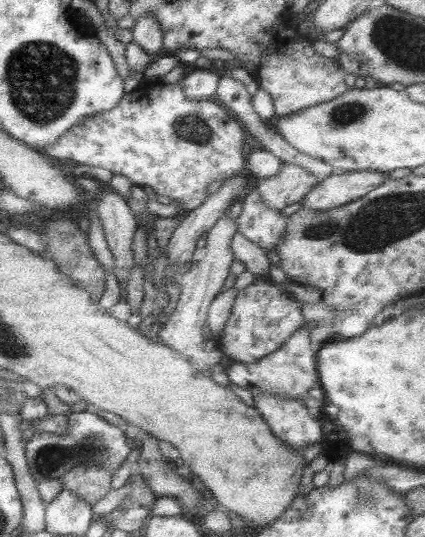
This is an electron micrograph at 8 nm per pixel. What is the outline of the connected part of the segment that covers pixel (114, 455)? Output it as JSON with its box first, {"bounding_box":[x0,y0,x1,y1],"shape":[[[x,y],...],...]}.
{"bounding_box":[24,411,131,482],"shape":[[[94,411],[73,412],[68,416],[68,431],[61,436],[34,432],[24,445],[24,456],[29,474],[37,482],[60,479],[79,462],[95,461],[101,469],[113,474],[129,456],[131,442],[126,440],[123,427],[111,426],[96,416]]]}

